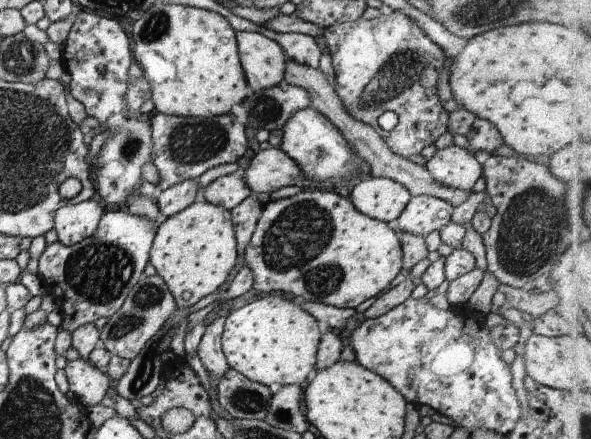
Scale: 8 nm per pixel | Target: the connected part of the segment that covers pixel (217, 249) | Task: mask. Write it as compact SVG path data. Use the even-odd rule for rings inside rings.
M200 198L158 226L149 261L171 291L177 310L182 310L194 306L226 282L236 264L236 255L231 211Z

